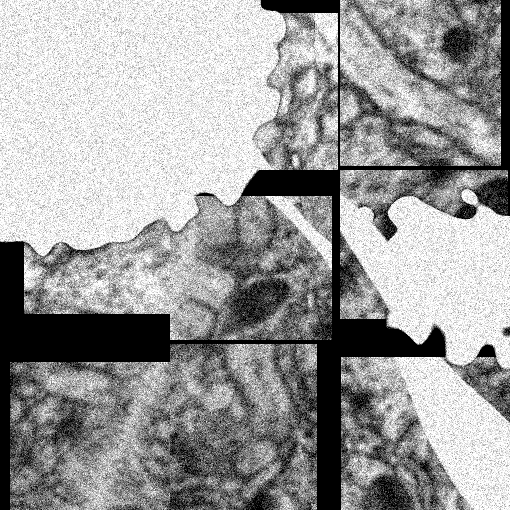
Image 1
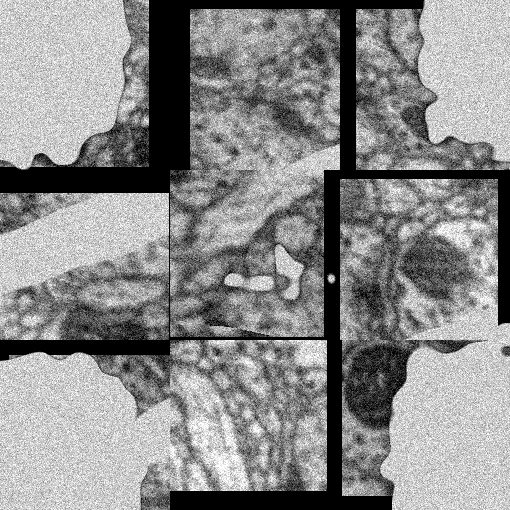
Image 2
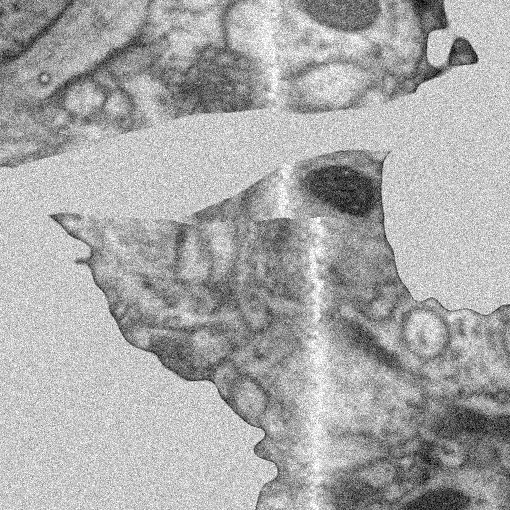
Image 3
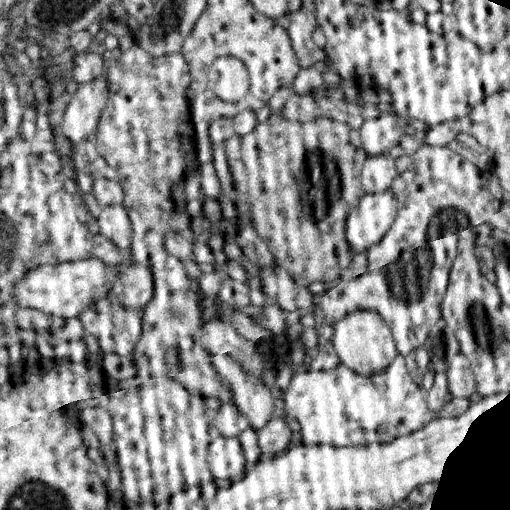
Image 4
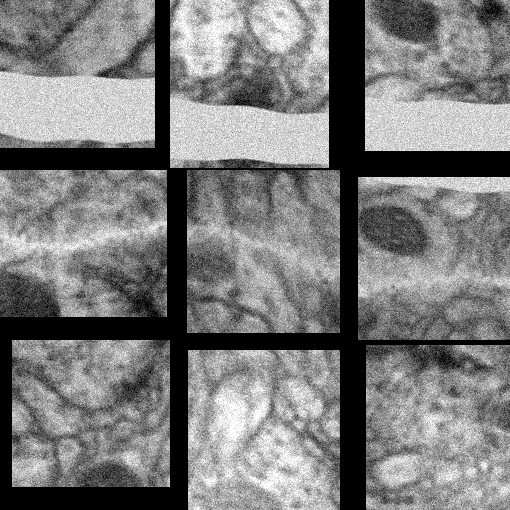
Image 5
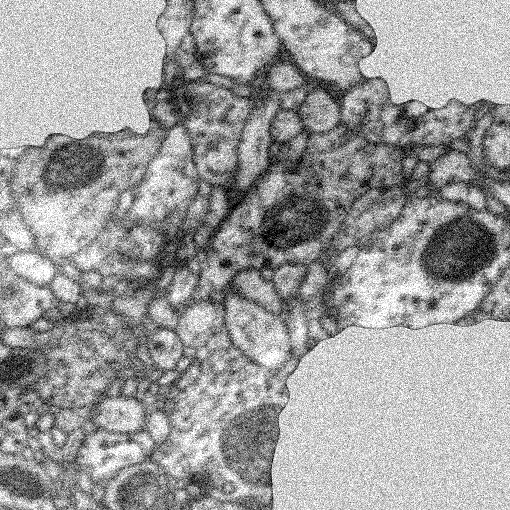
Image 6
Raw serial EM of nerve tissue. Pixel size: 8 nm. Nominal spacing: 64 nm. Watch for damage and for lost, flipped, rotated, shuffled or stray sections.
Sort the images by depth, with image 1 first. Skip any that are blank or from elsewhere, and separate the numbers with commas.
1, 2, 3, 4, 5, 6

